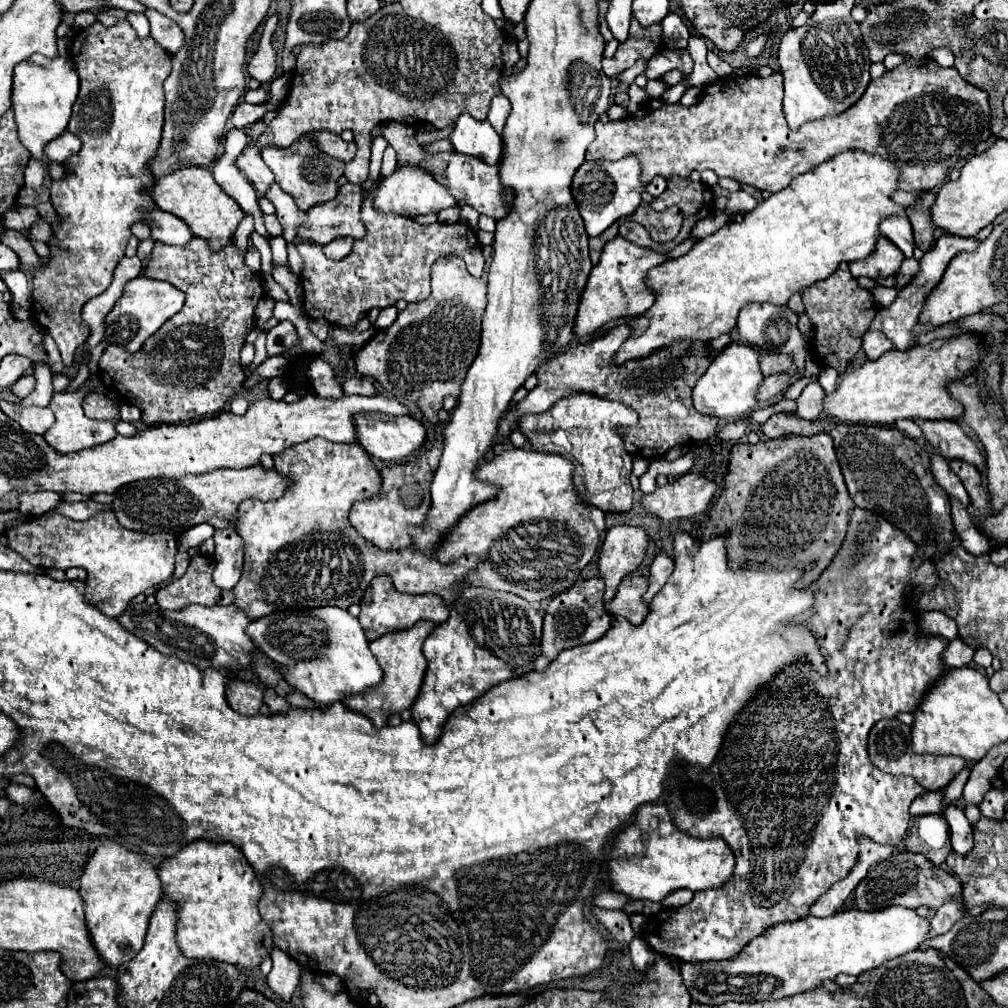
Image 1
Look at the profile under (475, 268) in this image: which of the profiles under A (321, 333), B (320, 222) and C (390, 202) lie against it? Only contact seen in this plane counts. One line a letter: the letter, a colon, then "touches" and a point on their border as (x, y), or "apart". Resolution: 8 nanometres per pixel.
A: touches (321, 317)
B: touches (361, 221)
C: touches (385, 213)

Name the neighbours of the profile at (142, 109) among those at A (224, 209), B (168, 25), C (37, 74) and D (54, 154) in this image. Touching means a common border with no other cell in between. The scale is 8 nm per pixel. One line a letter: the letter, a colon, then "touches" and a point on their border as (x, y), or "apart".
A: touches (151, 195)
B: touches (160, 44)
C: touches (78, 90)
D: touches (80, 146)

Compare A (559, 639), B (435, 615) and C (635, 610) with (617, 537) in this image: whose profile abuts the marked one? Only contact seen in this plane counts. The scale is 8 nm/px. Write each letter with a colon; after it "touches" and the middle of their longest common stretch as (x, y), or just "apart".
A: touches (604, 587)
B: apart
C: touches (615, 593)

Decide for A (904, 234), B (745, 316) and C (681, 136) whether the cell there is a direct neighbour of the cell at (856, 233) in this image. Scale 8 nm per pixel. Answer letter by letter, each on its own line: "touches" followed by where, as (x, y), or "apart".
A: touches (886, 217)
B: touches (756, 302)
C: touches (833, 157)

